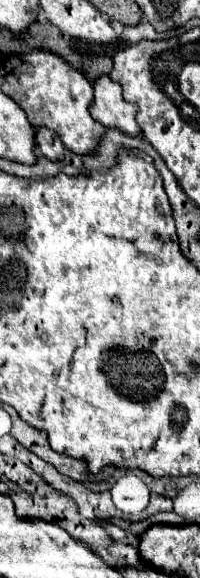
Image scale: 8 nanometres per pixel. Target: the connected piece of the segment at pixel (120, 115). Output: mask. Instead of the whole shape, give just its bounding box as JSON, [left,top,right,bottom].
[90,74,142,136]

